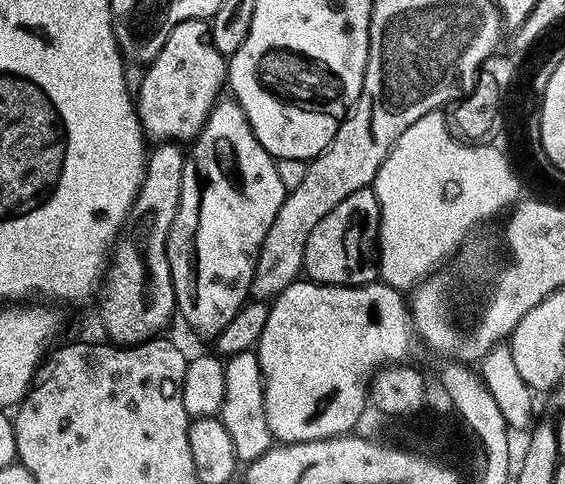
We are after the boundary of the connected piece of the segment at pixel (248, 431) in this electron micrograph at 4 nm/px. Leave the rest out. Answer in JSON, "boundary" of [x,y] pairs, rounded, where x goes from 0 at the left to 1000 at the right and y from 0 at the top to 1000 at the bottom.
{"boundary":[[[453,723],[432,725],[404,736],[396,744],[398,777],[402,779],[402,812],[395,812],[395,837],[388,860],[391,876],[409,895],[409,919],[416,919],[416,936],[428,959],[439,961],[451,955],[467,932],[485,921],[487,909],[480,886],[473,878],[473,853],[469,851],[469,789],[465,771],[458,762]]]}

